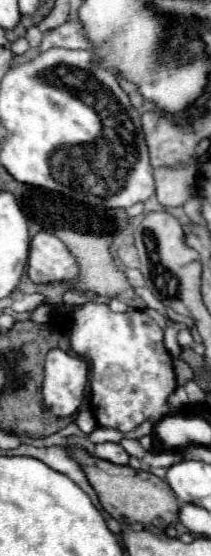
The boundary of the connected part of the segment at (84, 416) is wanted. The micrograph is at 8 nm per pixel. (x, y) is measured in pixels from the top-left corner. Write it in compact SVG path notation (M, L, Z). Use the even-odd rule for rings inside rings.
M80 411L76 417L76 425L84 431L84 433L92 433L96 429L96 421L94 415L90 411Z

